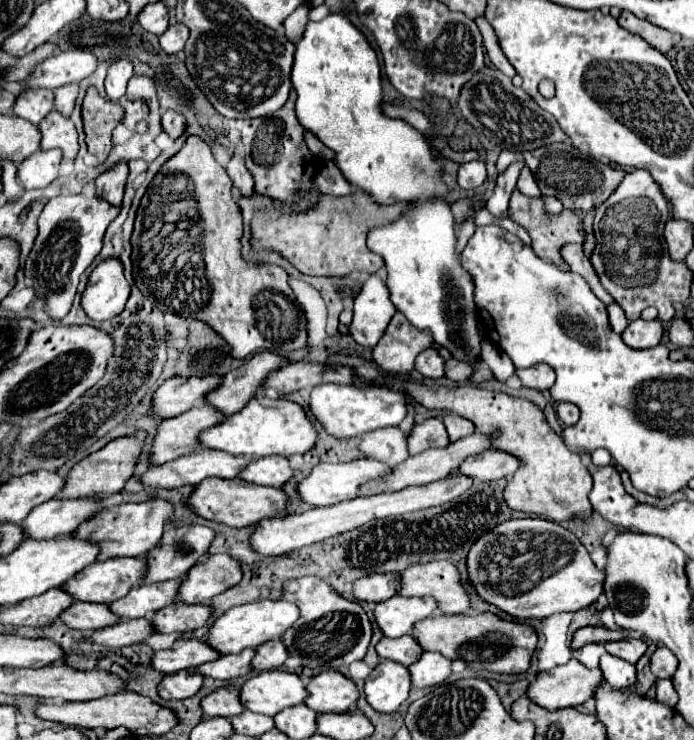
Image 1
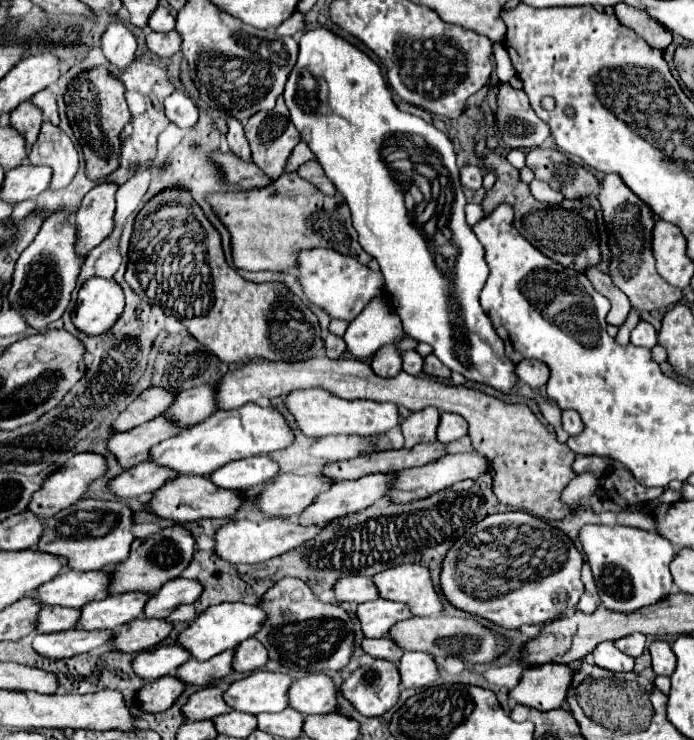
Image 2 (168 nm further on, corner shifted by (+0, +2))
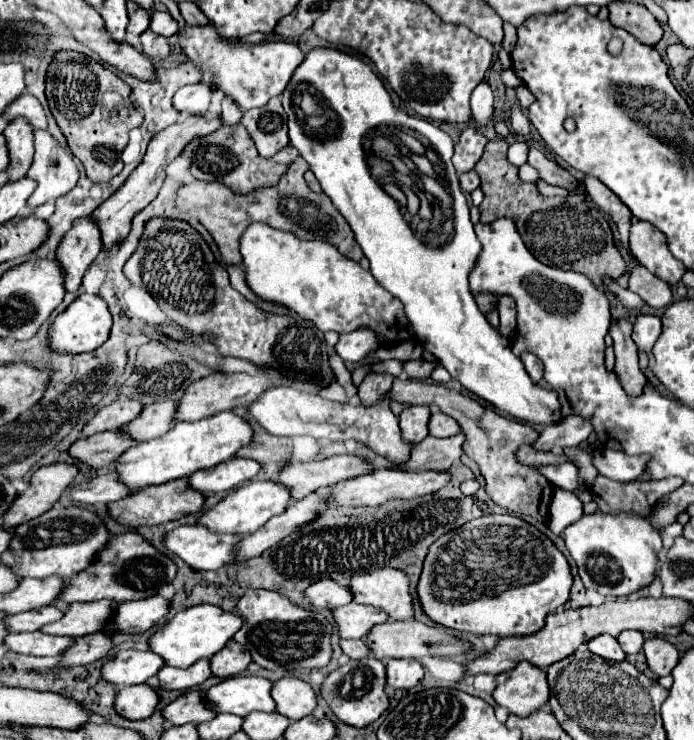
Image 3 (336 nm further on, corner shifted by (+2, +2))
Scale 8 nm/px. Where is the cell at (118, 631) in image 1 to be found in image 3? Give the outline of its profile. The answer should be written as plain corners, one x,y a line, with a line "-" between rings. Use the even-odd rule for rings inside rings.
27,632
27,634
9,634
5,644
17,654
29,656
61,656
75,638
71,636
49,636
45,632

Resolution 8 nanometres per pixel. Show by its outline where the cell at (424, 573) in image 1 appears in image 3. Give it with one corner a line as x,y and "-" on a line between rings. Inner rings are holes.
381,568
375,572
359,574
359,576
353,576
349,582
351,590
355,592
355,602
383,608
389,612
391,620
411,620
413,618
415,610
413,610
413,596
409,592
409,584
411,584
409,576
397,568

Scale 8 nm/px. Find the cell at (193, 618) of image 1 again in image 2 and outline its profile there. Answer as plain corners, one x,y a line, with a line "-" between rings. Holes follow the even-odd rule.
139,616
129,624
123,624
113,632
113,650
117,652
141,652
157,646
171,632
167,620
155,620

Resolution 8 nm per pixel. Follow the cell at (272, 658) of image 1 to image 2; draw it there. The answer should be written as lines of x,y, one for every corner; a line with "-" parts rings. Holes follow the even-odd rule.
249,638
235,648
233,670
235,672
253,672
253,670
263,668
267,660
269,658
267,658
267,652
265,652
263,644
257,642
255,638

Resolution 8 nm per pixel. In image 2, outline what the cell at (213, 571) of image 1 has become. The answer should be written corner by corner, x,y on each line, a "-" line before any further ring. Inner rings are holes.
169,580
161,590
149,596
145,604
145,616
147,618
159,618
165,620
173,610
177,610
181,604
193,604
201,594
201,584
197,580

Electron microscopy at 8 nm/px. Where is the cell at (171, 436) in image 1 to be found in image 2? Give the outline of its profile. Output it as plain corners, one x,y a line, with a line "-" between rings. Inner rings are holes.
157,416
137,428
113,434
107,442
107,450
117,458
121,468
131,468
147,460
149,448
177,432
179,428
169,418

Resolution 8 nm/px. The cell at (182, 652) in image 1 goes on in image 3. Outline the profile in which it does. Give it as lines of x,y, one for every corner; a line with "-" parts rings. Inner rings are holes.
121,650
113,660
109,660
103,668
103,680
115,684
117,688
123,686
133,686
133,684
143,684
151,676
157,676
157,672
165,666
165,660
147,650

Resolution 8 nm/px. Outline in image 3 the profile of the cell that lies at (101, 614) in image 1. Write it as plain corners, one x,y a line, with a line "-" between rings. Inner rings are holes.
47,606
47,608
29,610
29,612
9,616
7,626
11,632
35,632
35,630
41,630
43,626
47,626
59,618
63,618
63,612
55,606

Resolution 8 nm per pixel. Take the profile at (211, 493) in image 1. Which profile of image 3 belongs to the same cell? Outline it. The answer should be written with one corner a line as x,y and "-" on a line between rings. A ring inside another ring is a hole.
171,480
169,484
157,484
151,488
141,488
139,492
117,500
115,504
109,504
109,512
113,518
123,524
123,526
155,526
155,524
165,524
171,520
179,520
187,514
197,514
201,512
205,502
205,496
199,490
193,490
187,480

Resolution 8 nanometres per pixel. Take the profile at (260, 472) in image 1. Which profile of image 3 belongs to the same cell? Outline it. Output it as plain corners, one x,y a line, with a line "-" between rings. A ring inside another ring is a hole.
235,458
227,460
227,464
219,464
219,468
207,468
207,472
195,472
195,476
187,480
191,482
191,488
203,494
229,492
249,482
259,470
261,470
259,462
247,458

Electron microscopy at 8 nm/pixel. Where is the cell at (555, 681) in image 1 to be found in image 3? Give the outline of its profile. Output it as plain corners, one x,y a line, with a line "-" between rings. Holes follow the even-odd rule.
521,662
511,672
497,676
497,688
493,698
499,706
509,708
511,714
529,716
543,708
551,696
547,684
547,672
535,664

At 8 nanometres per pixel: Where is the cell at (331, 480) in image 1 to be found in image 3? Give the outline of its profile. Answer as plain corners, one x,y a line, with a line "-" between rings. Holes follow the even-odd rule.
275,480
265,482
247,482
233,490
223,502
219,502
213,510
205,512
199,520
199,524
205,524
207,528
213,528
213,532
231,532
231,534
249,534
267,524
273,516
279,516
287,510
287,504
291,500
291,488
285,484
279,484

